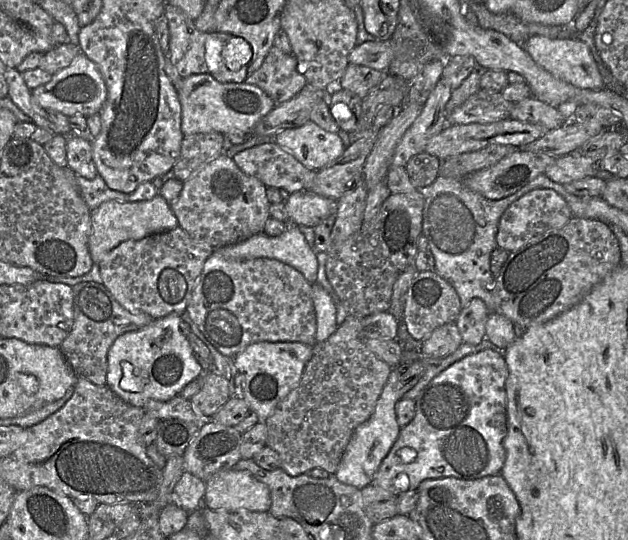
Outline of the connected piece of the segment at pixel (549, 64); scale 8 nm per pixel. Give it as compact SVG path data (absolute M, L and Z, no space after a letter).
M532 36L521 46L539 66L553 76L582 89L601 90L604 88L602 76L589 47L577 37L550 39L544 36Z

